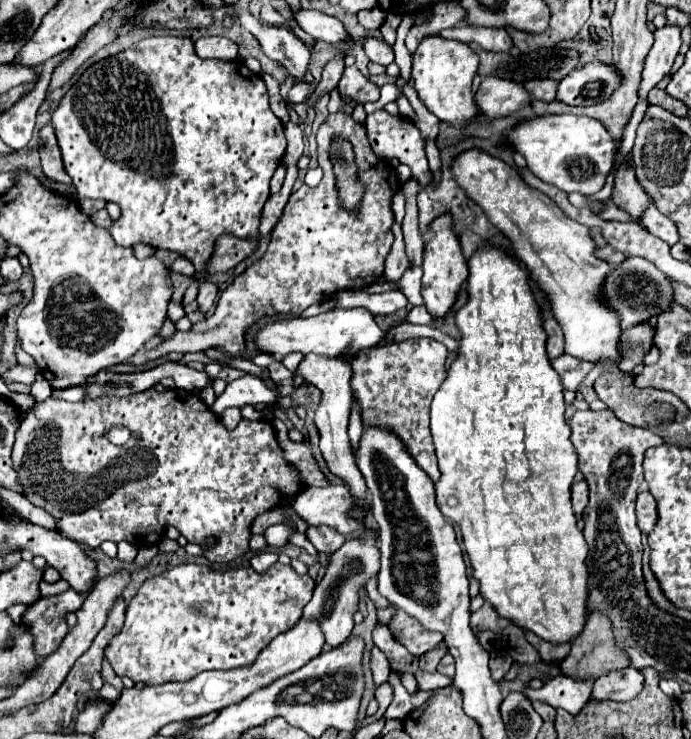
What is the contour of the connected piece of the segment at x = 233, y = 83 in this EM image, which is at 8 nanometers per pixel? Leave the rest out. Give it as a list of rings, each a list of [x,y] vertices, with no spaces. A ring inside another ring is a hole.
[[[150,36],[140,40],[138,44],[132,44],[130,48],[122,50],[116,56],[104,58],[96,64],[92,64],[80,80],[64,94],[60,106],[52,114],[52,126],[56,130],[58,146],[62,150],[62,160],[68,176],[72,178],[78,198],[102,198],[106,202],[116,202],[122,210],[120,220],[116,220],[110,226],[110,234],[120,246],[134,246],[134,244],[148,244],[154,248],[164,248],[178,252],[180,256],[188,258],[196,274],[204,272],[212,252],[214,244],[222,234],[232,234],[242,240],[258,240],[260,232],[260,218],[262,208],[270,196],[270,180],[274,170],[280,166],[284,150],[286,150],[286,136],[284,136],[284,124],[272,114],[268,106],[268,88],[264,80],[250,72],[248,66],[240,60],[224,62],[224,60],[202,60],[194,52],[194,42],[184,36]]]

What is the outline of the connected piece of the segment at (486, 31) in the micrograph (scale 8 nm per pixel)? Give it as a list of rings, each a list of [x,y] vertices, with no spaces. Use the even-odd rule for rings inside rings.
[[[460,24],[454,28],[442,30],[440,36],[454,38],[454,40],[460,40],[466,44],[478,44],[488,52],[510,52],[510,48],[512,48],[512,38],[508,36],[508,32],[498,30],[498,28]]]

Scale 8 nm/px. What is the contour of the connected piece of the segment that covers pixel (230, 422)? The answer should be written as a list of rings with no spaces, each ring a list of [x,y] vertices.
[[[228,408],[221,415],[220,420],[228,430],[233,430],[242,420],[241,410],[239,408]]]

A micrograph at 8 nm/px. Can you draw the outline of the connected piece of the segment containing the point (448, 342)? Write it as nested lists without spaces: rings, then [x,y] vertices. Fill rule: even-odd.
[[[410,323],[400,324],[389,330],[386,337],[377,344],[383,346],[391,342],[402,342],[411,338],[429,337],[442,342],[448,351],[456,351],[459,348],[459,341],[455,340],[434,328],[431,325],[414,325]]]

